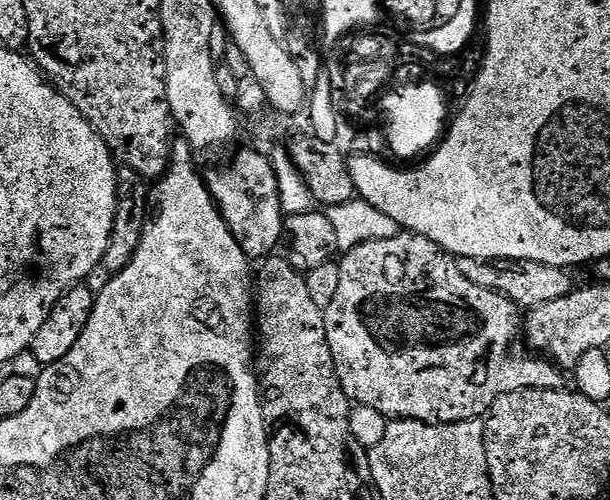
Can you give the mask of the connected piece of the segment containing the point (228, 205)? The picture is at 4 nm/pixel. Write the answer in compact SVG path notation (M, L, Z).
M241 149L233 157L232 163L221 171L207 176L206 186L212 200L224 219L228 232L249 260L263 261L281 246L284 237L285 214L280 210L279 187L272 160L249 149Z

